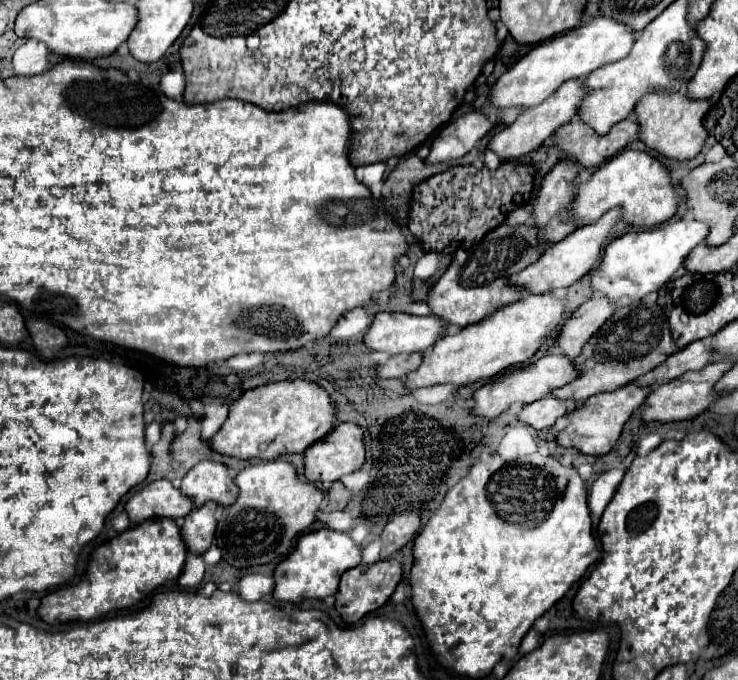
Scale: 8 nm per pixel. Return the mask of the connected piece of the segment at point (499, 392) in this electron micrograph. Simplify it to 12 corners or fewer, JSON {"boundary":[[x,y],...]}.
{"boundary":[[543,356],[483,384],[473,414],[495,418],[579,376],[571,358]]}

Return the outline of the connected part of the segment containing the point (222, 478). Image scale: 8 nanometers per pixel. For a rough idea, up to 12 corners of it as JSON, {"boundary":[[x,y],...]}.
{"boundary":[[203,460],[183,478],[195,506],[229,506],[239,488],[223,462]]}

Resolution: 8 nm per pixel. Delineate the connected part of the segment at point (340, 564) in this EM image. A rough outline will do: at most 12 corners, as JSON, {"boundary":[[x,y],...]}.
{"boundary":[[321,528],[275,568],[275,600],[327,598],[361,546]]}

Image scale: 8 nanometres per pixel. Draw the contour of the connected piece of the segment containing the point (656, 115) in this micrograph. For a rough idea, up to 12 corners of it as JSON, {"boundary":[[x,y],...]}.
{"boundary":[[647,94],[639,138],[675,160],[695,158],[711,100]]}

